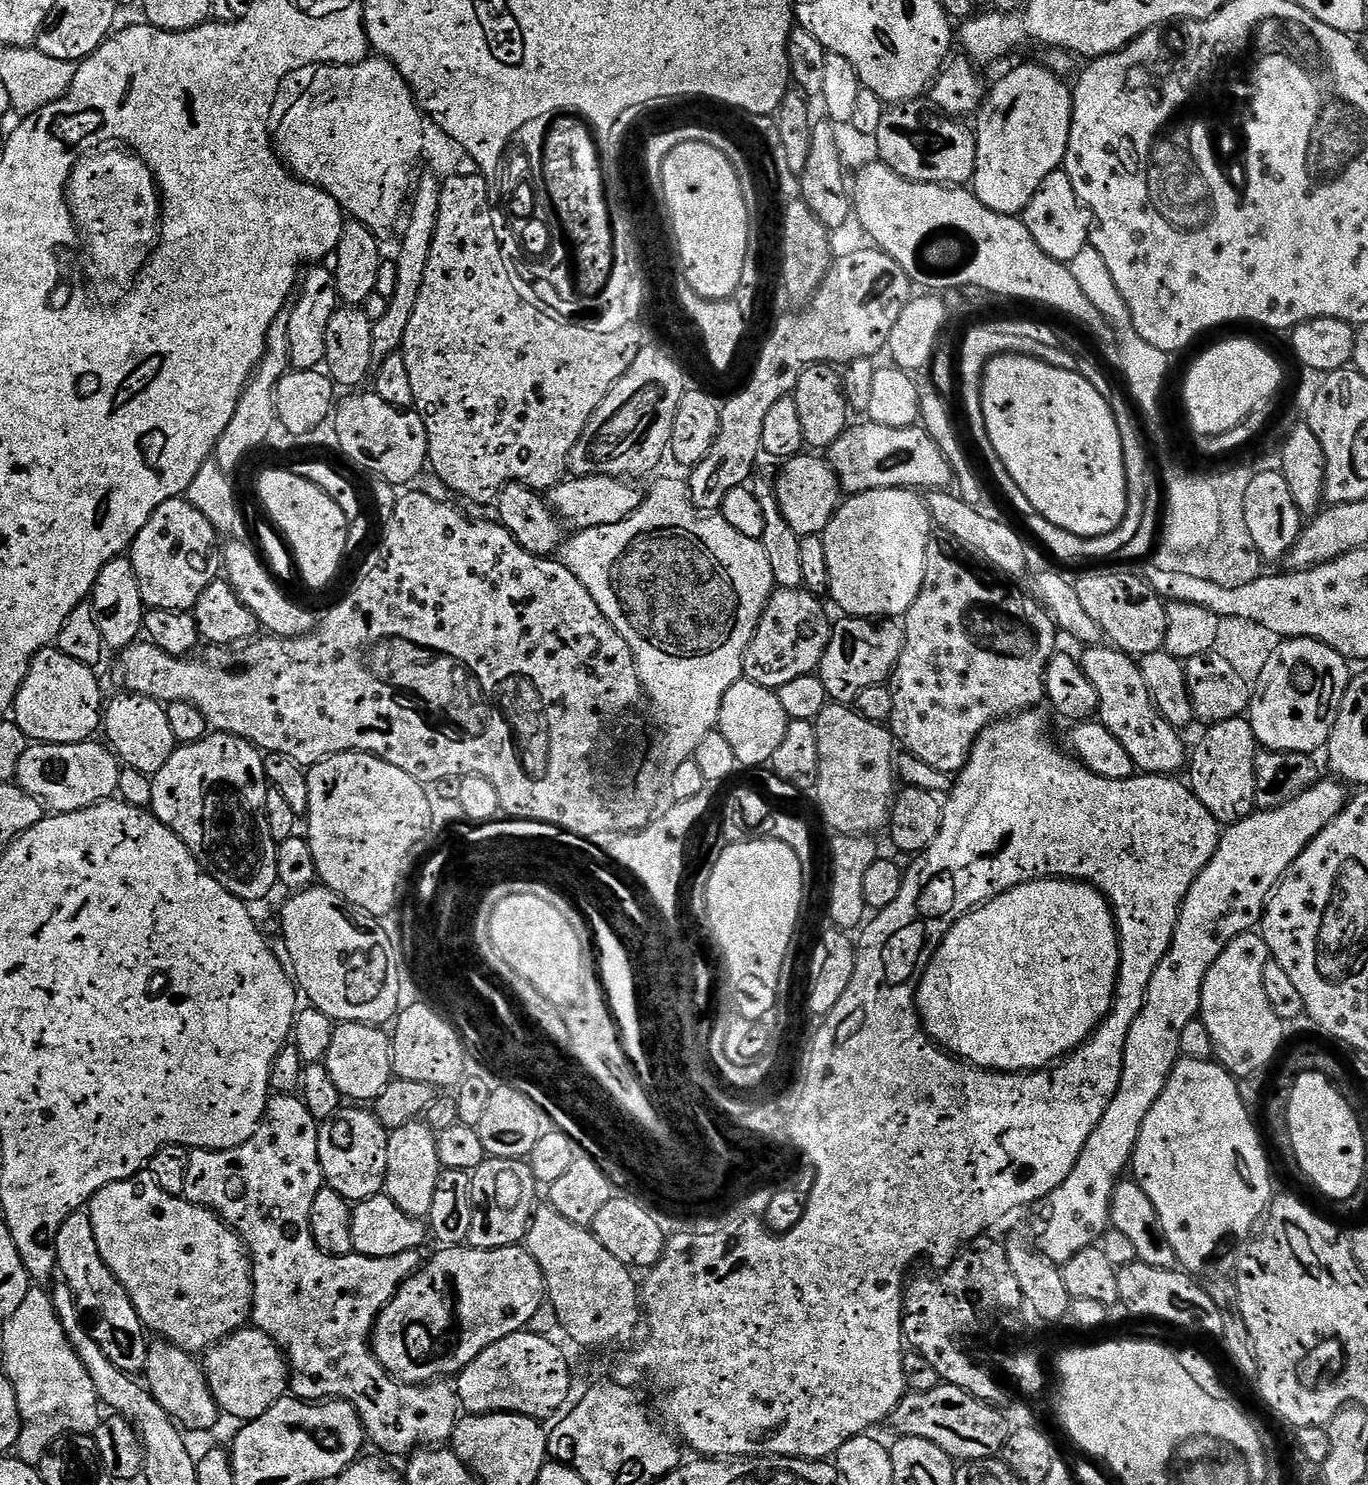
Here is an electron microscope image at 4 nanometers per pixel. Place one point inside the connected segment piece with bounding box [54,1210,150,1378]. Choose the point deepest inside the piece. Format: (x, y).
(111, 1318)

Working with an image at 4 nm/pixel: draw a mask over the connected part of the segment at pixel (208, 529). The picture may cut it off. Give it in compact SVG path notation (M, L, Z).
M177 498L154 510L132 543L130 559L145 609L186 612L195 609L202 590L221 575L222 544L206 514L187 498Z

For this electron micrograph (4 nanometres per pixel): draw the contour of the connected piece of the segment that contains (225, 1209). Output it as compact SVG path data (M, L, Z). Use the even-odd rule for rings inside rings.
M276 1094L269 1099L268 1108L264 1112L264 1121L260 1123L259 1130L242 1146L211 1152L209 1148L198 1148L188 1153L188 1169L186 1170L186 1190L183 1197L191 1204L200 1204L203 1208L209 1208L216 1213L229 1228L233 1228L244 1247L248 1249L248 1255L252 1261L252 1315L251 1323L261 1328L277 1346L283 1350L288 1360L290 1369L290 1392L297 1400L309 1402L323 1402L326 1400L346 1400L356 1407L356 1413L360 1416L360 1423L364 1425L364 1431L370 1444L389 1452L392 1456L404 1456L423 1449L425 1446L444 1446L451 1441L452 1431L456 1429L457 1420L461 1419L462 1407L457 1399L457 1389L448 1382L433 1382L431 1384L401 1384L378 1362L376 1353L372 1350L372 1329L376 1327L376 1320L385 1306L394 1298L394 1294L407 1282L413 1274L422 1266L422 1256L419 1251L403 1252L394 1254L390 1258L370 1258L369 1256L329 1256L314 1242L314 1234L310 1226L310 1206L314 1206L314 1198L318 1198L321 1188L325 1187L322 1166L318 1162L318 1134L320 1124L310 1114L310 1110L304 1104L303 1099L296 1094Z

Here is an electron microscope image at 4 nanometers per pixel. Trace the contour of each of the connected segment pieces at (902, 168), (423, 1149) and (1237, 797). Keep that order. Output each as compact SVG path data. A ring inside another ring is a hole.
M909 102L885 107L874 137L879 159L902 178L923 184L964 186L976 169L976 133L967 123L949 118L939 111L928 112L924 102Z
M424 1122L393 1128L388 1138L386 1195L406 1214L417 1218L427 1217L434 1202L434 1186L438 1186L438 1178L442 1171L436 1138L437 1133Z
M1235 716L1207 729L1196 749L1191 749L1187 779L1193 794L1221 826L1236 824L1256 808L1256 753L1258 745L1251 720Z

